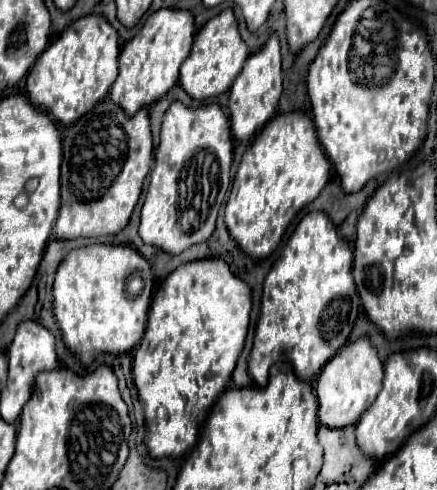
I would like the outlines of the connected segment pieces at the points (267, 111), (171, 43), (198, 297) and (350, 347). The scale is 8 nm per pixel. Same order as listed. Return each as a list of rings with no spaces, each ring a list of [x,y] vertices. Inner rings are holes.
[[[272,33],[266,45],[246,59],[240,75],[236,77],[230,89],[228,109],[230,109],[232,135],[240,141],[252,139],[262,129],[262,125],[266,125],[276,113],[280,95],[282,95],[282,53],[280,53],[278,35]]]
[[[158,9],[154,11],[144,27],[122,47],[120,51],[120,71],[110,89],[110,97],[118,103],[126,115],[134,115],[138,109],[152,105],[160,99],[172,85],[178,83],[178,71],[182,61],[188,57],[194,41],[194,17],[184,9]]]
[[[208,257],[180,265],[166,277],[164,289],[160,285],[152,297],[148,327],[134,351],[132,367],[138,397],[144,403],[146,447],[152,457],[180,457],[196,445],[200,425],[206,419],[210,405],[230,385],[230,375],[244,347],[252,307],[250,295],[250,287],[230,271],[224,259]]]
[[[358,337],[356,341],[338,349],[338,353],[322,367],[322,373],[318,375],[318,381],[316,381],[320,423],[328,427],[356,425],[360,415],[376,399],[382,387],[382,375],[384,375],[384,365],[370,337]]]

